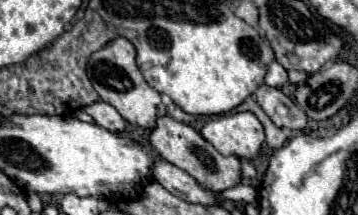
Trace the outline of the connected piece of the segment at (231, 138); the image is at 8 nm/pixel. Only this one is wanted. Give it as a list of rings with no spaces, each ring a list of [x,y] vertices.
[[[231,112],[213,118],[203,126],[201,134],[223,156],[233,154],[245,160],[259,158],[265,144],[263,126],[253,112]]]

